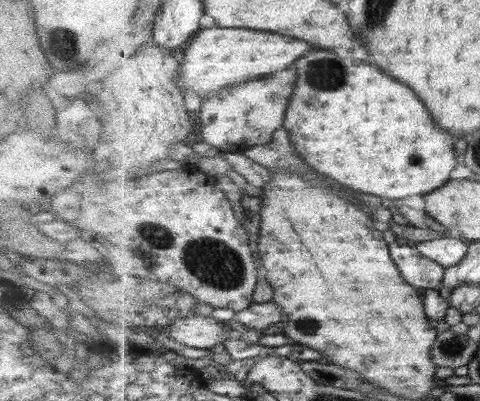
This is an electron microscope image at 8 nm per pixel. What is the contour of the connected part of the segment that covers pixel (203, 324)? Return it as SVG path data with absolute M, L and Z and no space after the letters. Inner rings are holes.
M206 316L174 320L168 326L167 338L189 348L209 350L214 345L234 337L232 331L226 330L220 322L222 321Z

